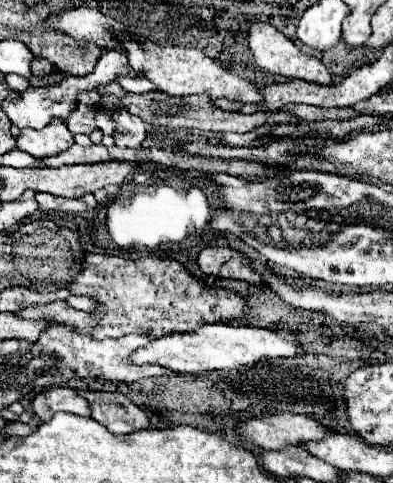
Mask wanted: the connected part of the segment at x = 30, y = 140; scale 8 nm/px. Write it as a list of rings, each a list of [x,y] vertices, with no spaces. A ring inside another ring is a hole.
[[[51,121],[43,129],[21,129],[17,147],[33,157],[59,155],[73,145],[73,135],[63,121]]]

